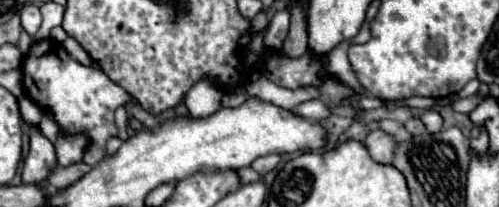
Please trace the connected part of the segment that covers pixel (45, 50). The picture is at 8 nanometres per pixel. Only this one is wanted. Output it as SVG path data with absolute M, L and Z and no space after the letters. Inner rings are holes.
M45 39L33 43L29 55L23 59L23 87L25 93L43 109L53 113L55 121L71 133L91 133L91 149L87 151L87 165L95 165L105 153L109 135L117 135L113 113L129 101L129 93L115 85L99 67L85 67L69 57L61 43ZM27 59L27 61L25 61Z

